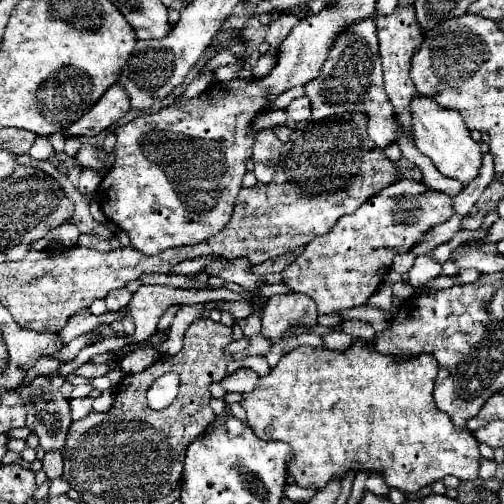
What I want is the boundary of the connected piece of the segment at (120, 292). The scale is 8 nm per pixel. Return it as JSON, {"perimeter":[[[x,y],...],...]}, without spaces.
{"perimeter":[[[122,288],[114,290],[105,298],[106,307],[109,312],[116,312],[127,306],[133,297],[133,293]]]}

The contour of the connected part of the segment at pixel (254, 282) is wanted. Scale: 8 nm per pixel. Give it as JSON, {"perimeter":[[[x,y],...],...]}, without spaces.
{"perimeter":[[[220,258],[220,262],[216,262],[216,260],[210,262],[206,266],[206,272],[210,272],[210,276],[218,276],[218,278],[224,278],[228,282],[236,282],[248,290],[254,290],[254,288],[260,288],[262,278],[252,274],[250,268],[252,268],[252,264],[244,262],[244,258],[238,258],[234,262]]]}

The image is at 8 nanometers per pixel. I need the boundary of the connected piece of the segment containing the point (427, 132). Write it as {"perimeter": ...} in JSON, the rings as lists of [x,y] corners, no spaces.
{"perimeter":[[[432,98],[412,100],[412,138],[416,148],[434,162],[440,174],[448,178],[456,178],[464,186],[470,184],[480,174],[482,156],[484,156],[480,150],[480,144],[470,138],[470,130],[466,128],[460,114],[436,106]]]}

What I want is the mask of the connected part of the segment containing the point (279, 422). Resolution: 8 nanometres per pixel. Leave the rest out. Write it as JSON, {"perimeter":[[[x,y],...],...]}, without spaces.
{"perimeter":[[[358,340],[350,350],[346,352],[334,352],[328,348],[310,348],[310,346],[298,346],[294,352],[286,354],[280,358],[278,366],[264,378],[260,378],[260,386],[250,392],[244,394],[244,410],[248,414],[248,424],[254,430],[254,434],[262,440],[280,440],[292,446],[294,450],[294,460],[290,466],[290,474],[294,476],[296,484],[302,488],[314,488],[314,490],[322,490],[332,478],[344,478],[344,474],[348,470],[354,472],[380,472],[386,480],[386,484],[390,488],[398,488],[400,492],[418,492],[424,486],[432,486],[438,480],[444,480],[446,476],[456,476],[460,480],[476,480],[478,478],[478,470],[480,470],[480,452],[478,452],[478,442],[476,438],[468,432],[468,430],[456,430],[452,426],[452,422],[448,422],[448,414],[444,414],[442,410],[436,408],[434,398],[432,398],[432,388],[434,388],[434,380],[438,374],[438,362],[428,356],[428,354],[420,354],[420,358],[388,358],[384,354],[378,354],[374,348],[370,348],[368,344],[364,344],[362,340]]]}

